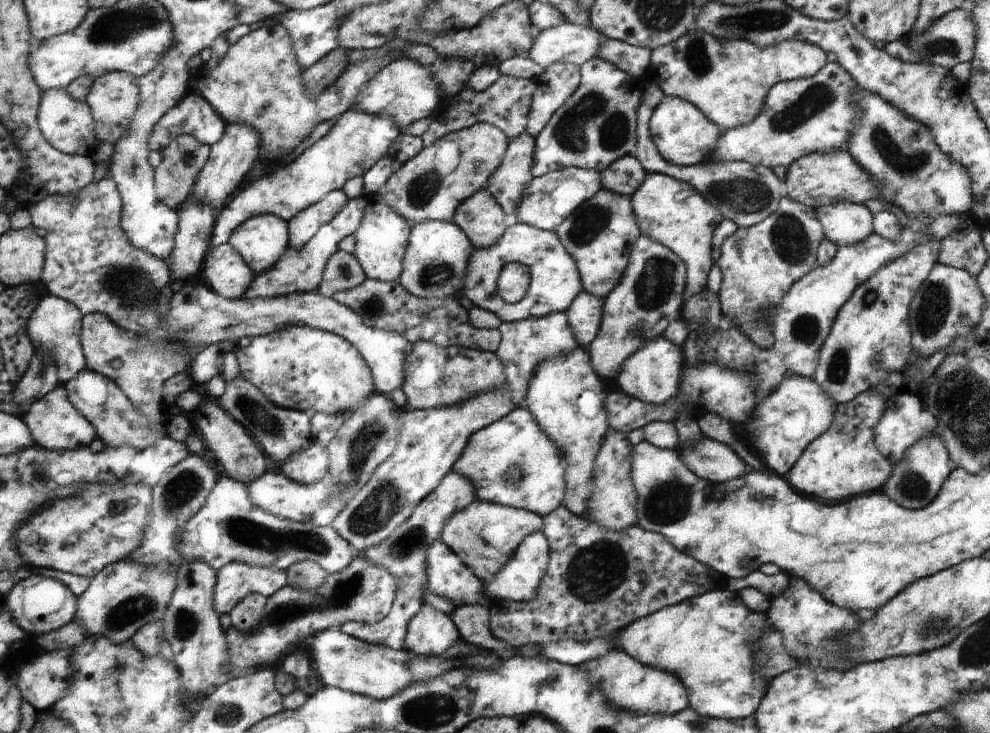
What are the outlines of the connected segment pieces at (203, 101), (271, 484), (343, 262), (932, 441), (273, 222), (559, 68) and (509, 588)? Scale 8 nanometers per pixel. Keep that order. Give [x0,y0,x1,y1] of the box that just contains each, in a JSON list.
[[150,89,229,152],[248,470,346,527],[317,249,368,299],[883,434,953,510],[231,214,288,272],[528,63,580,138],[484,531,551,604]]

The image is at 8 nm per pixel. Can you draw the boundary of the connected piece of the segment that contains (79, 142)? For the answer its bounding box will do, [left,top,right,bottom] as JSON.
[41,89,101,156]

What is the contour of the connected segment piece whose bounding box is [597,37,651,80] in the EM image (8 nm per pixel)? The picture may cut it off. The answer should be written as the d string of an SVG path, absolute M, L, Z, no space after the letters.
M607 37L602 40L601 48L597 52L600 60L610 61L619 69L630 73L630 76L635 76L639 80L644 79L644 74L650 66L650 55L651 50L648 48L632 46L627 42Z

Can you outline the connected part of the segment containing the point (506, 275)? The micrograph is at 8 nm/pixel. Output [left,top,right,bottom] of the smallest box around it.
[498,264,530,306]

